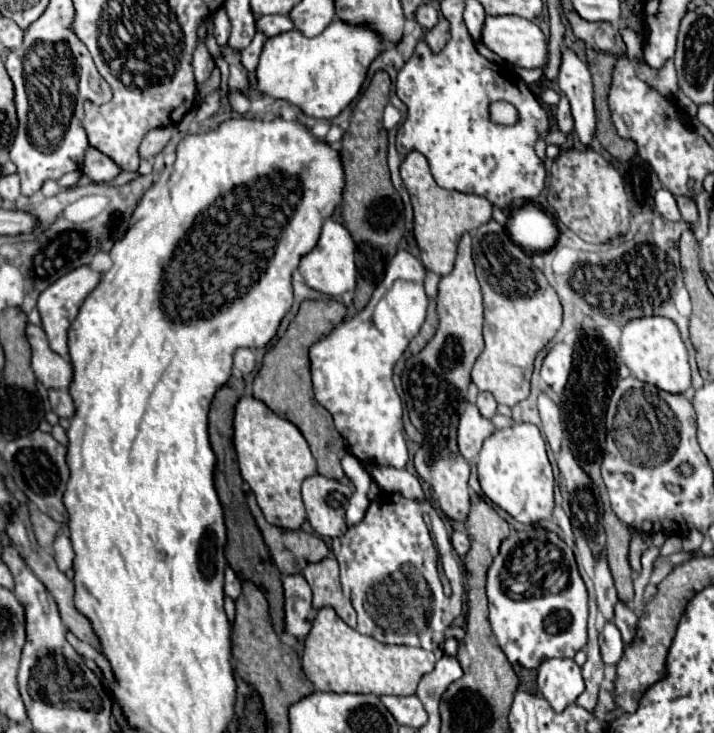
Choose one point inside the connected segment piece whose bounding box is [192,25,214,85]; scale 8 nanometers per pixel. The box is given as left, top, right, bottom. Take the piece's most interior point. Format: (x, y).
(203, 63)

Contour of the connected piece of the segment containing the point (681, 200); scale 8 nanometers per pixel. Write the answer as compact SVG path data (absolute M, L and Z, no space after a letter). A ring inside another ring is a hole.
M676 197L682 219L688 223L696 223L698 221L698 209L696 209L696 201L692 197Z

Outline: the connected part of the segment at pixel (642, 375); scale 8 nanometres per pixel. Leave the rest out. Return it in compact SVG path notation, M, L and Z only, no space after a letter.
M652 315L652 317L630 319L622 327L620 355L634 377L638 377L640 381L652 383L658 389L664 389L670 393L684 393L692 385L686 345L680 339L680 331L676 323L668 317Z

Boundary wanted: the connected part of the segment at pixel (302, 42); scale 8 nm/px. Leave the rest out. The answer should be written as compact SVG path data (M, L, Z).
M338 19L312 39L294 29L280 33L270 37L262 47L256 67L256 89L262 95L298 105L308 117L334 119L360 93L366 69L380 53L380 45L382 41L374 31L360 25L352 27Z

